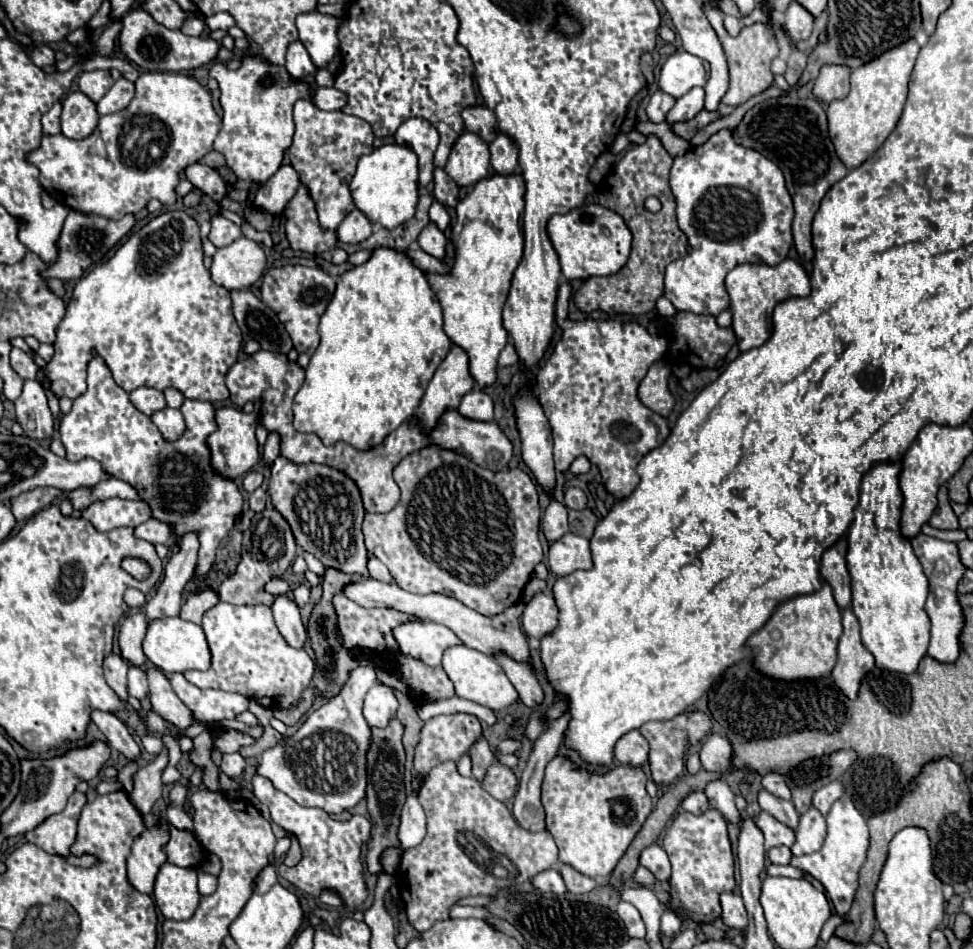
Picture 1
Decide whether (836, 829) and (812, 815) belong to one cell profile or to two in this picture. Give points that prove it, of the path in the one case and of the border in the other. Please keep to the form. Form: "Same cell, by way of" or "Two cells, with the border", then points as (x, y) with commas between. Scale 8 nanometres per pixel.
Two cells, with the border (792, 856), (803, 856), (815, 853), (815, 851), (818, 851), (823, 846), (826, 837), (825, 816)

